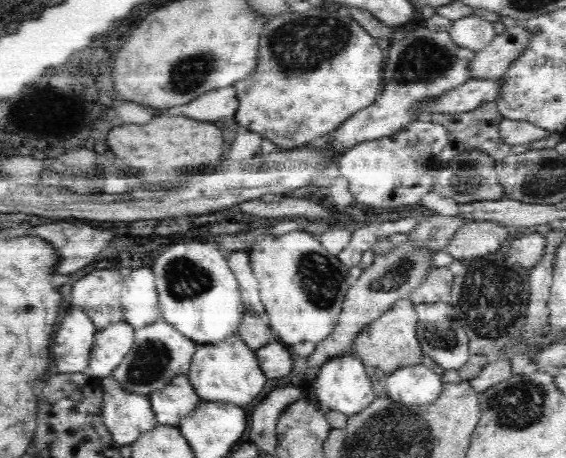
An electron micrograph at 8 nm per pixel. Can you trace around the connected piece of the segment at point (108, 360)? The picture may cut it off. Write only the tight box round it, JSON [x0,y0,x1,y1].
[84,321,135,378]

